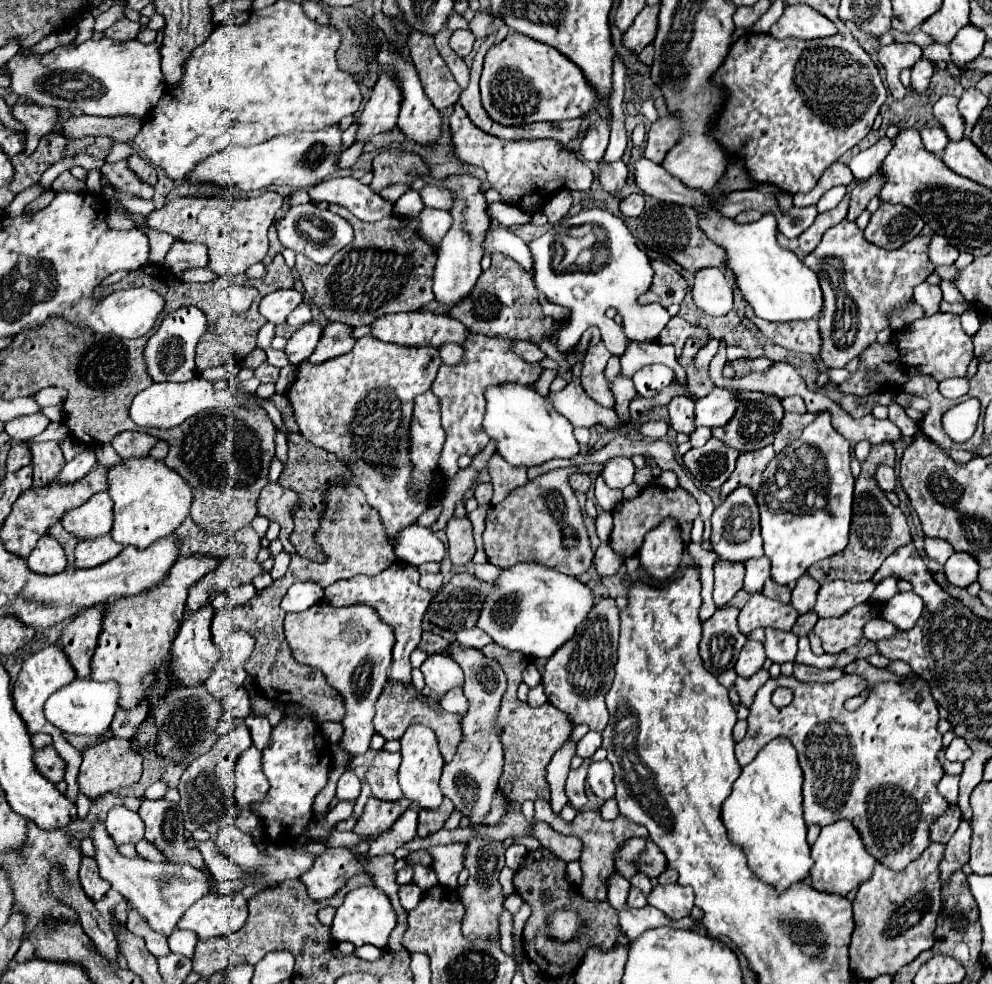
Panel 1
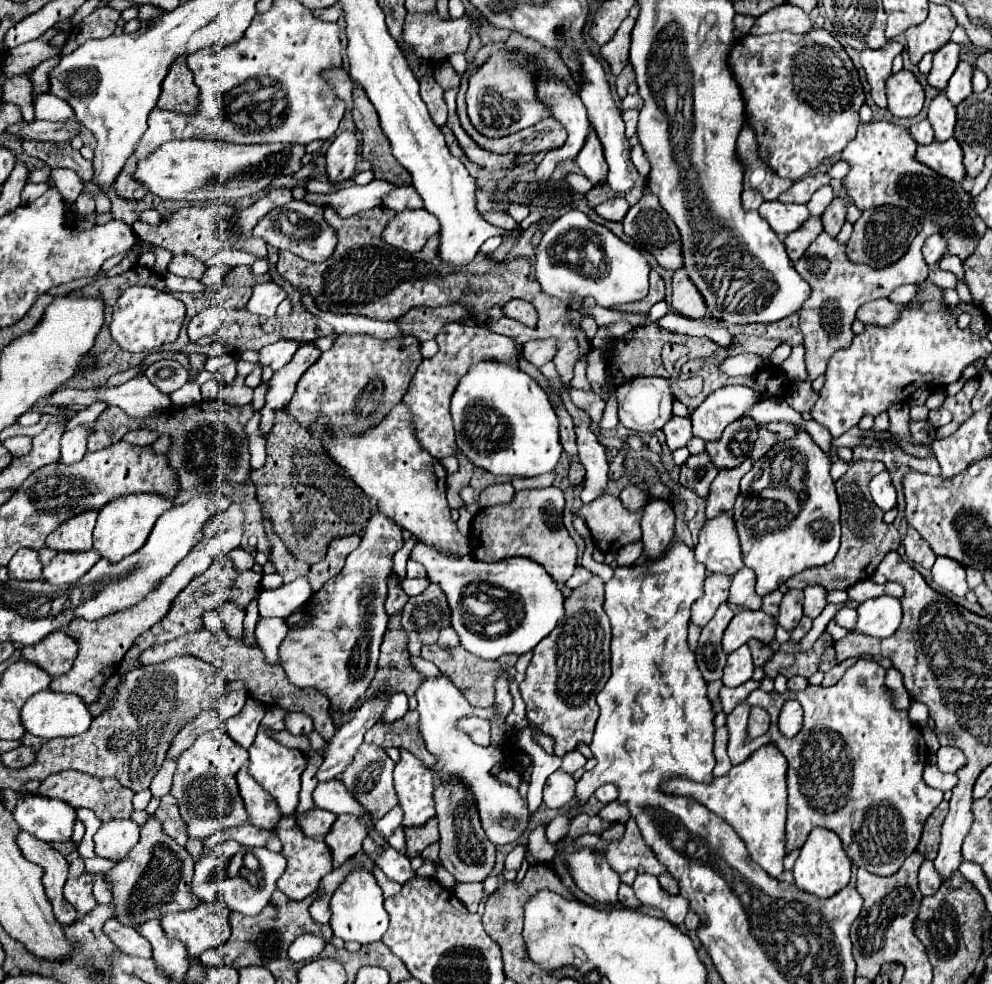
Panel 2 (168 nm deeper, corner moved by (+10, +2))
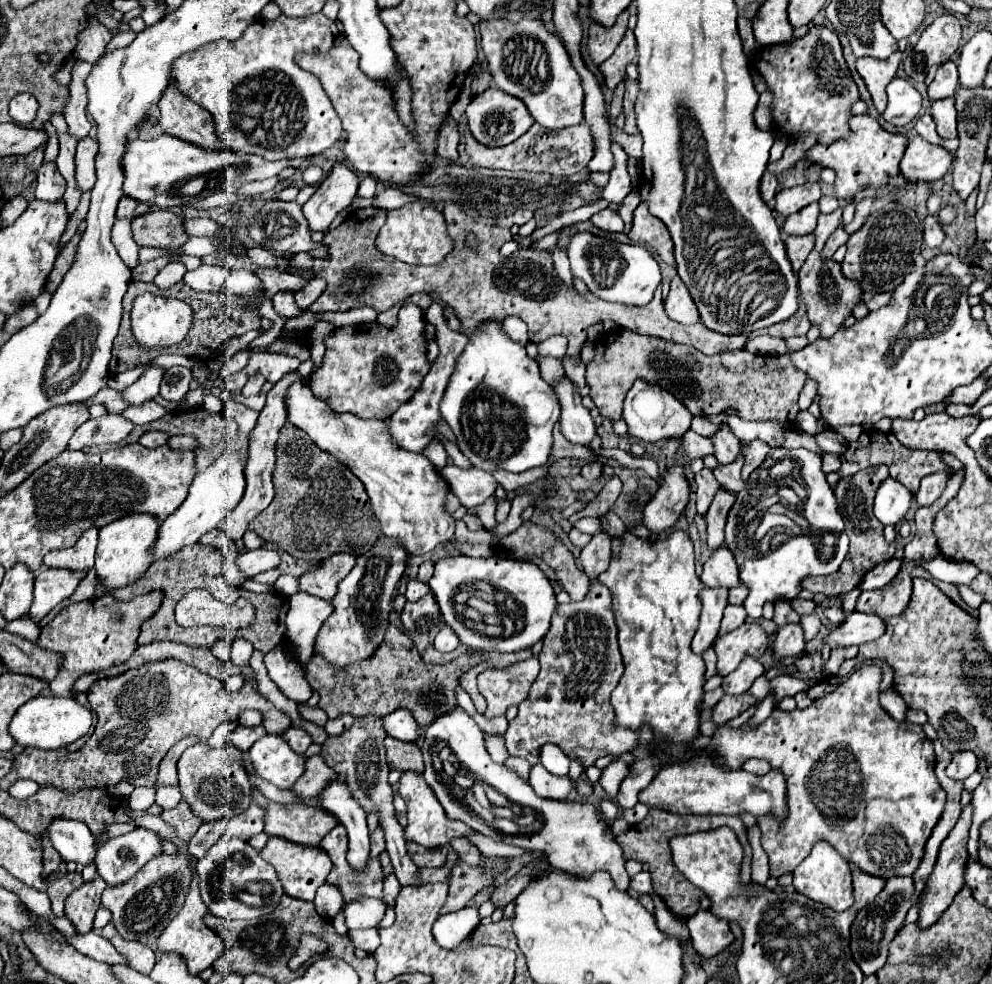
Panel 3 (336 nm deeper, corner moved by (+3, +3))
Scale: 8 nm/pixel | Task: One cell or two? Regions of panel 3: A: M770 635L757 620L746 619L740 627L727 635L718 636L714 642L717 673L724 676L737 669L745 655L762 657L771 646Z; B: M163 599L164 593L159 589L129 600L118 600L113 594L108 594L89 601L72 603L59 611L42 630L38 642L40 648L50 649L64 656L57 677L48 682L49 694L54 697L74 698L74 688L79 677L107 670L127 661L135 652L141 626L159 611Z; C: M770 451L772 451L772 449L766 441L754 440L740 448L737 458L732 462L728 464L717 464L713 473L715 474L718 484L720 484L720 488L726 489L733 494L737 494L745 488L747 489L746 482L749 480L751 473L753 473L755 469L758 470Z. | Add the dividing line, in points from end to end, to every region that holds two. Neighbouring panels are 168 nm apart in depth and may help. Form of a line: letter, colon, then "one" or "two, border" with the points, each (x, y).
A: one
B: one
C: two, border (744, 447), (744, 462), (740, 474), (745, 482)

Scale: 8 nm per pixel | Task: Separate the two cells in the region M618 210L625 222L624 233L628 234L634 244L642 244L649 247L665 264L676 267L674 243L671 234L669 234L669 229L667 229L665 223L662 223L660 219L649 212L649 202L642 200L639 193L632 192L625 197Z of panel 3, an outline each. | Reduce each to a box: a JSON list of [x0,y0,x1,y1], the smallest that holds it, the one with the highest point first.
[[618,193,642,234],[628,200,676,267]]

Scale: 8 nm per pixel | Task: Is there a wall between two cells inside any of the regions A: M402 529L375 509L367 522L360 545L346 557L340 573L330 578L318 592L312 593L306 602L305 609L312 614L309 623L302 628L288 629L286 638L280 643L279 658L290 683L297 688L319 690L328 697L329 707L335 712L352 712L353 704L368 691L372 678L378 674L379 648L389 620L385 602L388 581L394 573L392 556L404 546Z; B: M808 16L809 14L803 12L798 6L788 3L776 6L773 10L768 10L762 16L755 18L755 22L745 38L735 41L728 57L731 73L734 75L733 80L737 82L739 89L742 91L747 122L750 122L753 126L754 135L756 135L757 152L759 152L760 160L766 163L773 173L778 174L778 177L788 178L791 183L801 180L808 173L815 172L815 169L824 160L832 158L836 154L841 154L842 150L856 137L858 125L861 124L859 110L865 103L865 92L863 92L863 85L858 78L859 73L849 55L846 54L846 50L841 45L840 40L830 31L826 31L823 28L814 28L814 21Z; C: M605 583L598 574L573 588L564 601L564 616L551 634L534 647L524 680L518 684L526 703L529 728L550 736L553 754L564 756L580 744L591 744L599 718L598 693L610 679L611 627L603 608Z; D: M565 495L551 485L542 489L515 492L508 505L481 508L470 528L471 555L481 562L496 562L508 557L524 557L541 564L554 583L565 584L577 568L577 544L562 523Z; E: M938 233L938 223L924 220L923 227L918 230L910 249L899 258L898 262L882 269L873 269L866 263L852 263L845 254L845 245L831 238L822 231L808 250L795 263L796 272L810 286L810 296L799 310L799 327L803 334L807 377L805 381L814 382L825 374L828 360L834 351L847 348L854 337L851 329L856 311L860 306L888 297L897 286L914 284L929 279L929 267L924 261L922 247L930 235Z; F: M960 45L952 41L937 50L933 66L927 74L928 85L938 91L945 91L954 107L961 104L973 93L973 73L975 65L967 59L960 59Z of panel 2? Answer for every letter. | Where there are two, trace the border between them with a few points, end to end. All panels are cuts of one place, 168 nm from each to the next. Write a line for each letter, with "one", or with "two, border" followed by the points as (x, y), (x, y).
A: one
B: two, border (813, 27), (804, 33), (778, 30), (760, 35), (748, 34)
C: one
D: one
E: one
F: two, border (960, 59), (944, 88), (945, 90)

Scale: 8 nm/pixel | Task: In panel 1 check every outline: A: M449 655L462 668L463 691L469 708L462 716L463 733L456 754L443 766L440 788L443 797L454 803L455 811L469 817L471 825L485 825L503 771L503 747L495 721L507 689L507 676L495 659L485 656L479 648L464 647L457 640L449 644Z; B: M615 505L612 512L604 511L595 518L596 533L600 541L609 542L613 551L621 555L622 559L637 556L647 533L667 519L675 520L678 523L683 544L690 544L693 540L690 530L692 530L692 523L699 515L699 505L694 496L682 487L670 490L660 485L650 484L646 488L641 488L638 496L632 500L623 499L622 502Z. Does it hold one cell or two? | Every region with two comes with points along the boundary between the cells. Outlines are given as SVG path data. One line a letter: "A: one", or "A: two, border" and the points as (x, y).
A: one
B: two, border (611, 512), (613, 528), (609, 534), (609, 541)

